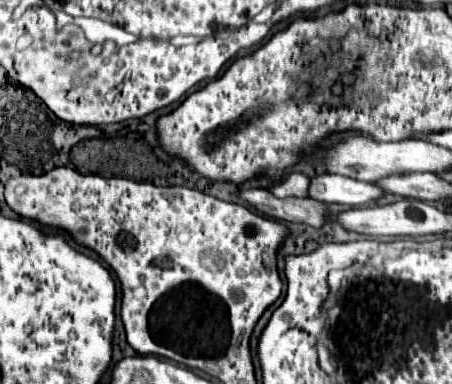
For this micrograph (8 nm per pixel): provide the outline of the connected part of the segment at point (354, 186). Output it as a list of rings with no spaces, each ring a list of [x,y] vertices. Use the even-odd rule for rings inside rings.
[[[329,173],[311,177],[311,185],[309,185],[309,197],[323,203],[343,203],[351,207],[373,203],[381,195],[383,191],[377,185],[357,181],[351,177],[329,175]]]

